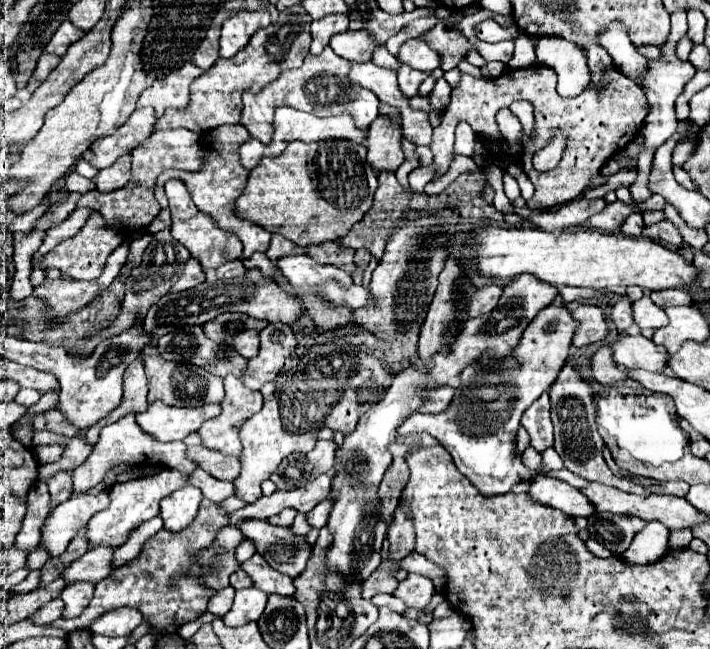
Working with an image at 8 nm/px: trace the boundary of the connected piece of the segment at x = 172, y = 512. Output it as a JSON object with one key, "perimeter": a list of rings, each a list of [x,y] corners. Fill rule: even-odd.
{"perimeter":[[[184,486],[168,494],[160,502],[160,516],[164,520],[164,528],[170,532],[180,532],[188,528],[198,514],[200,500],[202,500],[202,492],[200,488],[194,486]]]}

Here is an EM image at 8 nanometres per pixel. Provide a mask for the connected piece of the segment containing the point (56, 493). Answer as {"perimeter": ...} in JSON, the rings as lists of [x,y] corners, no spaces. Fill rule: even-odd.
{"perimeter":[[[60,472],[56,476],[52,476],[48,480],[48,488],[50,488],[50,498],[52,498],[52,508],[56,508],[56,504],[68,500],[72,496],[70,492],[70,472]]]}

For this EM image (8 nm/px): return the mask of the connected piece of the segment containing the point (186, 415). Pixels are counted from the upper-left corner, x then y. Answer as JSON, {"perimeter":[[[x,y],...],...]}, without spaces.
{"perimeter":[[[160,400],[148,404],[146,412],[136,414],[138,426],[160,442],[184,440],[190,432],[196,432],[206,420],[220,414],[218,404],[206,404],[200,408],[168,406]]]}

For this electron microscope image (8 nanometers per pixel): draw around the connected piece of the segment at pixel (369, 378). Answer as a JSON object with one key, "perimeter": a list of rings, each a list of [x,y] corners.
{"perimeter":[[[344,336],[318,344],[302,358],[296,358],[276,378],[274,398],[264,402],[262,410],[250,416],[242,428],[242,472],[234,480],[236,496],[248,504],[262,496],[260,482],[268,480],[280,462],[290,454],[308,454],[316,444],[316,432],[332,428],[346,434],[356,430],[360,416],[380,398],[384,398],[392,374],[374,352],[358,352],[356,346],[344,344]]]}

